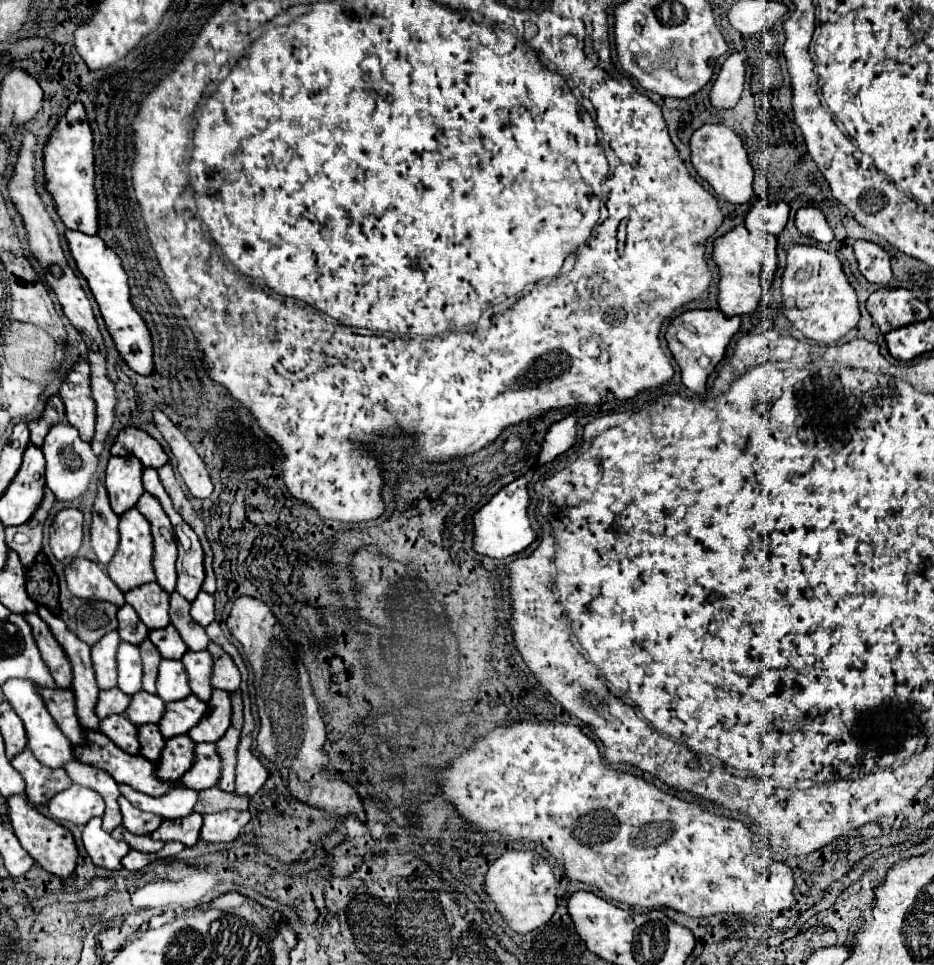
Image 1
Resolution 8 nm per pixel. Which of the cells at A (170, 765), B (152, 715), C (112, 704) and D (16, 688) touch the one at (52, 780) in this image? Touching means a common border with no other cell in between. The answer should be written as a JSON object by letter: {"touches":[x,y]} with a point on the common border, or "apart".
{"A":"apart","B":"apart","C":"apart","D":{"touches":[41,761]}}

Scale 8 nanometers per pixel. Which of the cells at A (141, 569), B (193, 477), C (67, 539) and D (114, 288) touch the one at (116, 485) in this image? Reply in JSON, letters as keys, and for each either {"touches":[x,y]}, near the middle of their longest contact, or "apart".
{"A":{"touches":[127,510]},"B":"apart","C":"apart","D":"apart"}

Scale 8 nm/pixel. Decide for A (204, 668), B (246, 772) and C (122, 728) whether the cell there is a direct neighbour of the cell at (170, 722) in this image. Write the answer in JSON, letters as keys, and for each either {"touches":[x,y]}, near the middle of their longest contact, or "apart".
{"A":{"touches":[198,697]},"B":"apart","C":"apart"}

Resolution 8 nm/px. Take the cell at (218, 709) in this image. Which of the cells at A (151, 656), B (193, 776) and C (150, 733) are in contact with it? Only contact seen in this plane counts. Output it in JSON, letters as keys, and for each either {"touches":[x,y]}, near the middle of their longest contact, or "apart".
{"A":"apart","B":{"touches":[206,742]},"C":"apart"}

